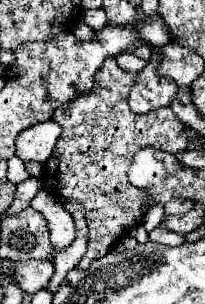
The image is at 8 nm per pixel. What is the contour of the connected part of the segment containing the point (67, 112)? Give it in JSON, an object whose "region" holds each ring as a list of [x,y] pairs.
{"region":[[[109,57],[95,77],[93,91],[61,105],[53,113],[53,119],[61,125],[63,133],[51,159],[45,163],[43,179],[51,193],[63,199],[77,199],[85,207],[89,247],[77,269],[89,267],[101,255],[109,253],[109,247],[143,221],[141,205],[147,193],[135,189],[127,181],[133,155],[141,147],[157,147],[161,151],[179,153],[185,151],[189,143],[185,125],[171,109],[159,109],[147,115],[137,115],[129,109],[127,101],[135,81],[137,73],[121,69],[115,57]]]}

